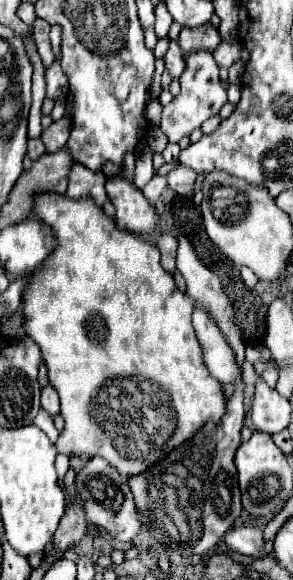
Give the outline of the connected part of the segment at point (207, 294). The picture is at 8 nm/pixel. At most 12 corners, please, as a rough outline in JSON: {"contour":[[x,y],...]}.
{"contour":[[184,236],[178,270],[186,294],[216,320],[242,372],[246,344],[220,278]]}

